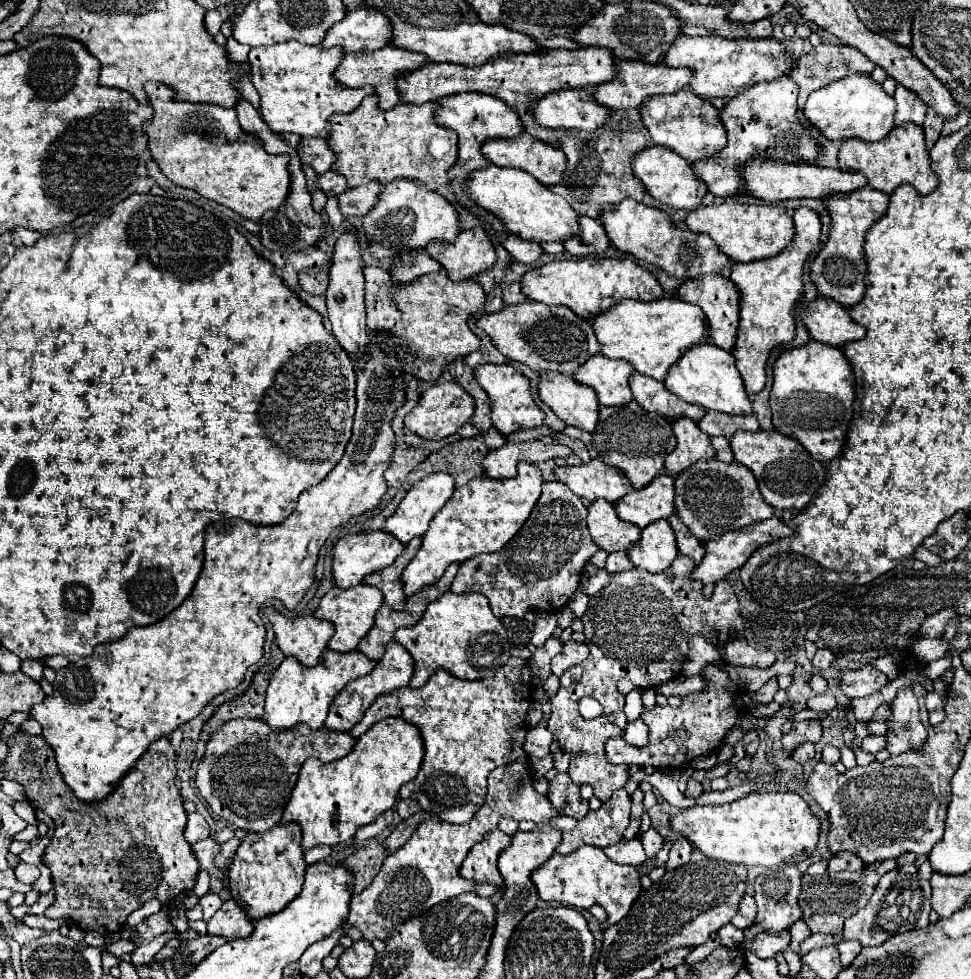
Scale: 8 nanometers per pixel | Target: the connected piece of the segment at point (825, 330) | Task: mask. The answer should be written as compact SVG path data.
M822 295L808 303L804 325L812 339L832 347L844 347L846 343L864 339L866 335L864 327L856 325L844 307Z

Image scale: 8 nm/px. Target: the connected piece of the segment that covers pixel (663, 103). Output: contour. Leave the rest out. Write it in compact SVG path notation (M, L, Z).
M690 89L646 99L640 105L640 117L656 145L682 155L688 159L688 163L708 159L726 145L726 131L718 117L718 109L712 103L696 97Z

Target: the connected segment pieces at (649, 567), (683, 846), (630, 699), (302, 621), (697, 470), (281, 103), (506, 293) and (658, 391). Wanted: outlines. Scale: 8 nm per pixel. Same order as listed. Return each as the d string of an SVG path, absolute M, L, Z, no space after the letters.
M660 519L644 527L640 541L628 549L628 557L634 567L646 569L650 573L660 573L668 569L670 563L678 557L674 531L668 521Z
M678 839L670 847L670 859L666 861L666 871L674 871L676 867L682 867L684 863L688 863L690 853L692 853L692 845L686 839Z
M636 687L625 697L625 706L623 711L625 712L629 721L636 720L640 717L643 703L642 703L642 692L644 689Z
M274 609L266 611L268 621L276 633L276 643L280 651L288 657L298 659L306 667L314 667L332 637L332 623L320 621L316 617L296 617L288 619Z
M718 459L698 461L676 477L676 513L690 533L700 541L714 539L722 531L742 529L750 523L766 521L774 515L774 509L764 503L758 483L748 467L732 461L722 463Z
M298 41L274 43L272 47L252 47L250 49L250 81L260 95L260 113L266 125L274 133L296 133L300 137L324 137L330 131L328 117L332 113L352 113L366 95L372 95L372 87L348 89L336 83L332 77L336 67L340 65L344 53L340 47L322 49L320 45L302 45Z
M514 281L514 283L502 283L500 285L502 287L502 299L504 299L504 303L522 303L522 301L526 301L526 297L524 297L524 293L520 291L520 283L518 281Z
M636 371L630 375L628 383L630 383L630 389L632 389L634 401L640 407L644 407L644 411L648 411L648 413L658 413L658 415L668 417L668 419L688 417L692 421L700 421L702 415L706 413L704 407L684 403L682 399L678 399L676 395L666 391L662 381L650 379L650 377L640 375Z

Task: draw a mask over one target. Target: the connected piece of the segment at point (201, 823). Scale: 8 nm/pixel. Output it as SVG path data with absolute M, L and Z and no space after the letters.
M188 813L188 823L184 829L184 839L192 845L200 839L206 839L210 835L210 827L206 823L206 819L200 813Z

